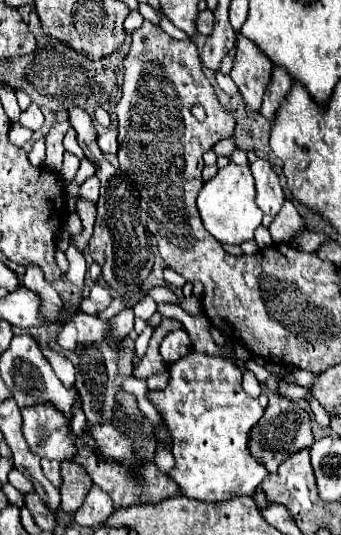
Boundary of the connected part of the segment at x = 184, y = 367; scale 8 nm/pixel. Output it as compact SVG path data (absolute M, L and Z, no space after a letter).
M191 350L185 358L173 362L167 370L169 370L167 386L163 390L149 390L147 398L161 414L161 420L171 434L173 456L177 464L169 476L181 486L183 496L195 500L221 502L237 496L251 496L269 472L249 450L249 440L251 440L249 432L261 420L265 410L253 396L249 396L243 390L241 386L243 372L223 356L209 356L197 350Z

